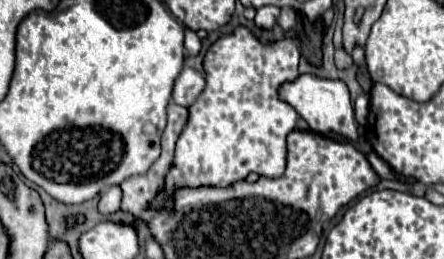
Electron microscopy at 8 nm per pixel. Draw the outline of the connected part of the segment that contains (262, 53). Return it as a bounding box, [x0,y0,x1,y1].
[150,26,300,212]

